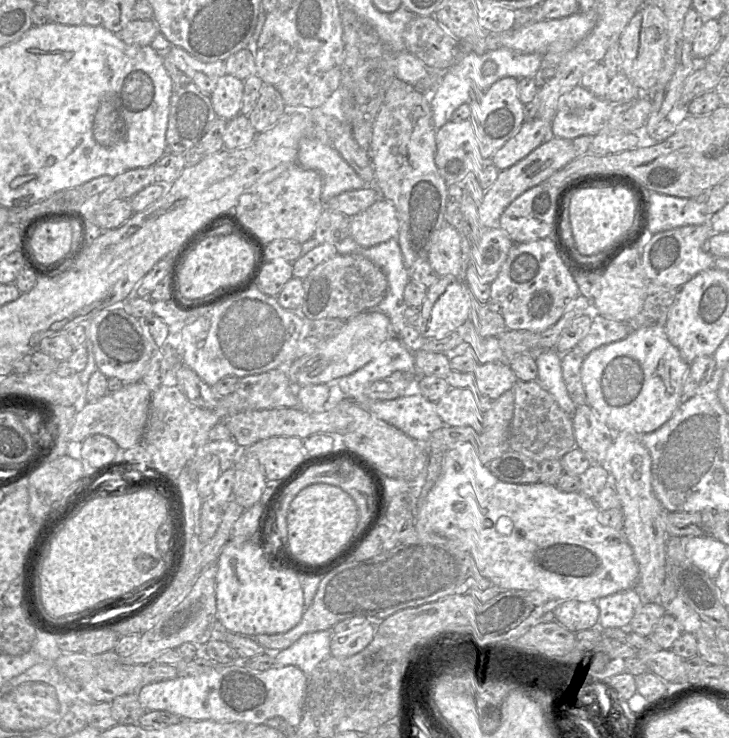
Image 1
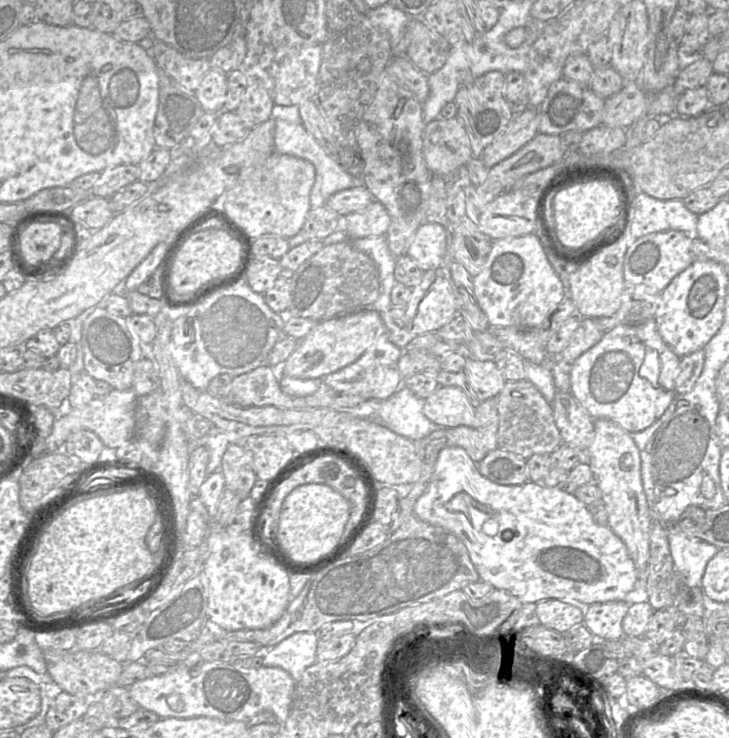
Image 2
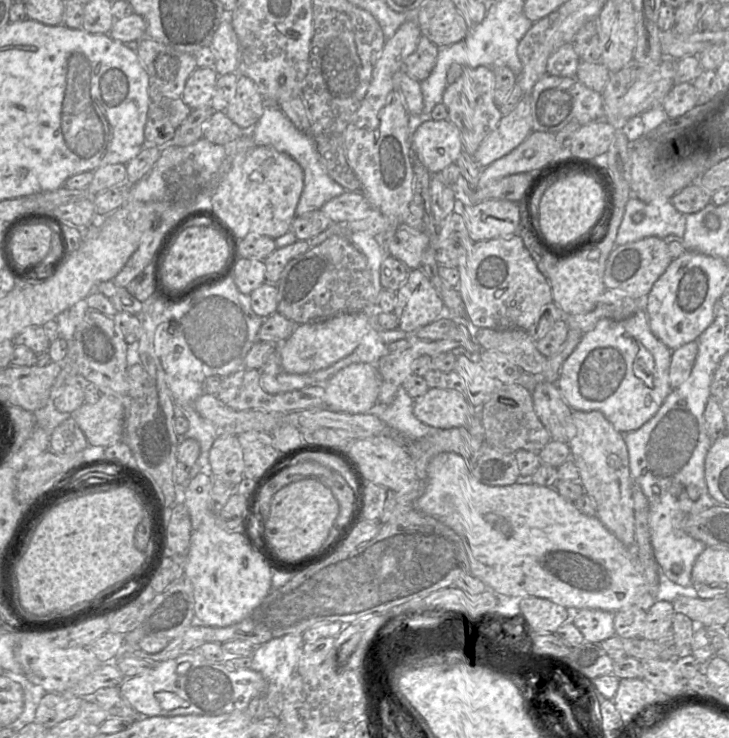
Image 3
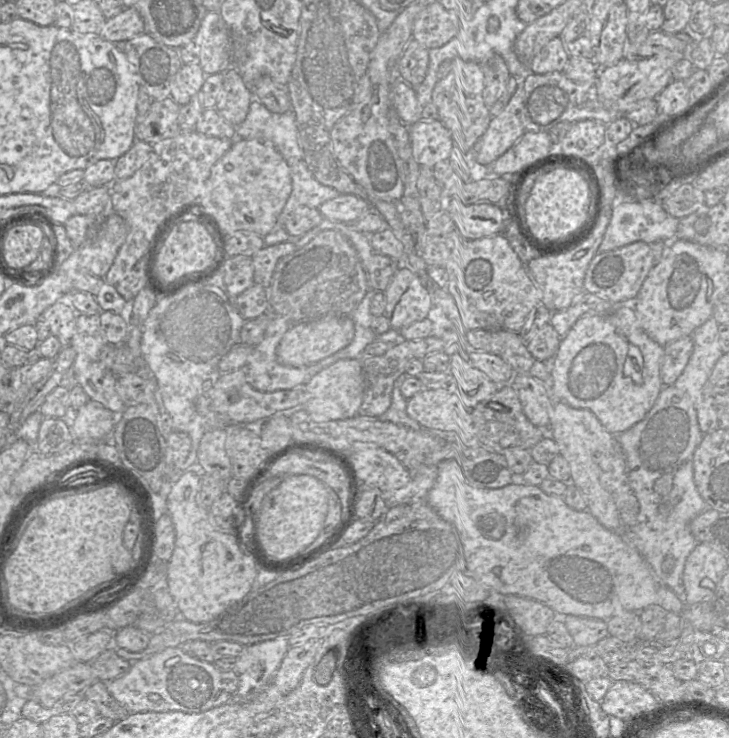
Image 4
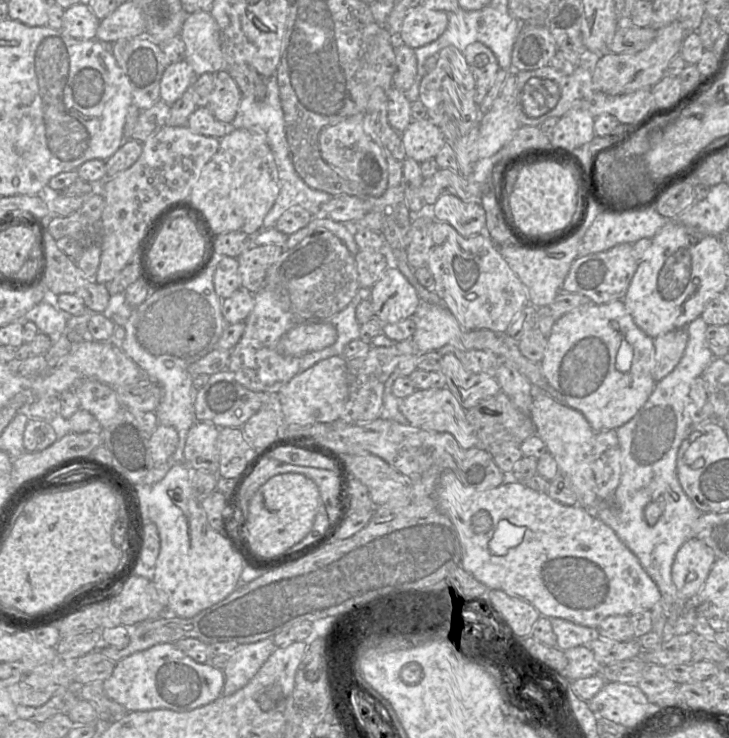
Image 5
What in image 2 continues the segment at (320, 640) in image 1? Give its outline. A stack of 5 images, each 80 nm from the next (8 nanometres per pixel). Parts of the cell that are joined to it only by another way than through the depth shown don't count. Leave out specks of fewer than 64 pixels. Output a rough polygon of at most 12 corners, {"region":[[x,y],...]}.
{"region":[[299,632],[262,653],[263,666],[299,681],[316,662],[318,637]]}

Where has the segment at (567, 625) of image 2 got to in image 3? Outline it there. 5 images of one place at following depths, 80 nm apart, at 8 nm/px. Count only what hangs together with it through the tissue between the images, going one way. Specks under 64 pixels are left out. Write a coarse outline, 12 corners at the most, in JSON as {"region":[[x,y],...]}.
{"region":[[522,598],[520,615],[531,631],[555,633],[568,609],[541,598]]}

